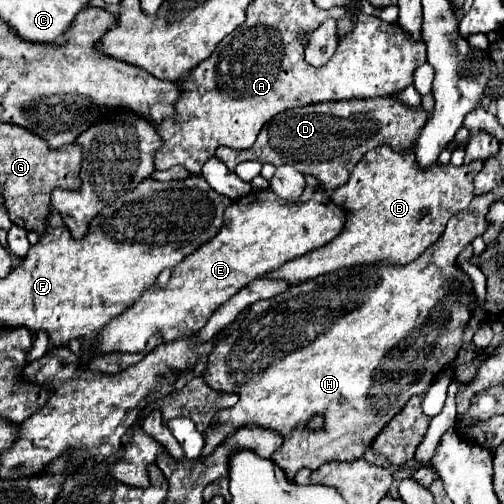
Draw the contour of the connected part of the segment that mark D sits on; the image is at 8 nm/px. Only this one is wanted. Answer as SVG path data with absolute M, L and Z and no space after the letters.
M392 96L374 100L338 100L310 104L306 108L292 108L290 112L274 116L274 120L262 128L252 148L218 148L214 156L218 156L230 170L234 170L244 160L258 160L262 164L268 162L276 168L290 164L304 176L318 178L320 188L330 194L334 188L342 186L348 180L352 168L368 150L386 144L396 152L406 152L418 140L426 120L428 112L422 106L410 108Z

